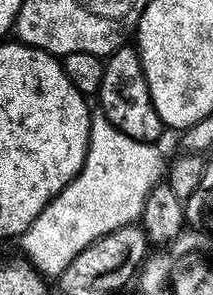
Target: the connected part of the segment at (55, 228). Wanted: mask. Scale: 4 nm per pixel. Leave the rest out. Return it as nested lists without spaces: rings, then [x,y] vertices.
[[[94,115],[89,121],[89,149],[79,174],[58,196],[53,197],[39,218],[35,218],[35,222],[31,222],[29,229],[19,237],[21,248],[25,251],[24,259],[46,277],[56,278],[63,270],[67,270],[69,263],[87,246],[111,234],[113,230],[140,221],[149,192],[163,176],[163,160],[161,164],[159,148],[156,143],[145,144],[135,138],[127,138],[127,134],[115,130],[115,126],[111,126],[105,116]]]

